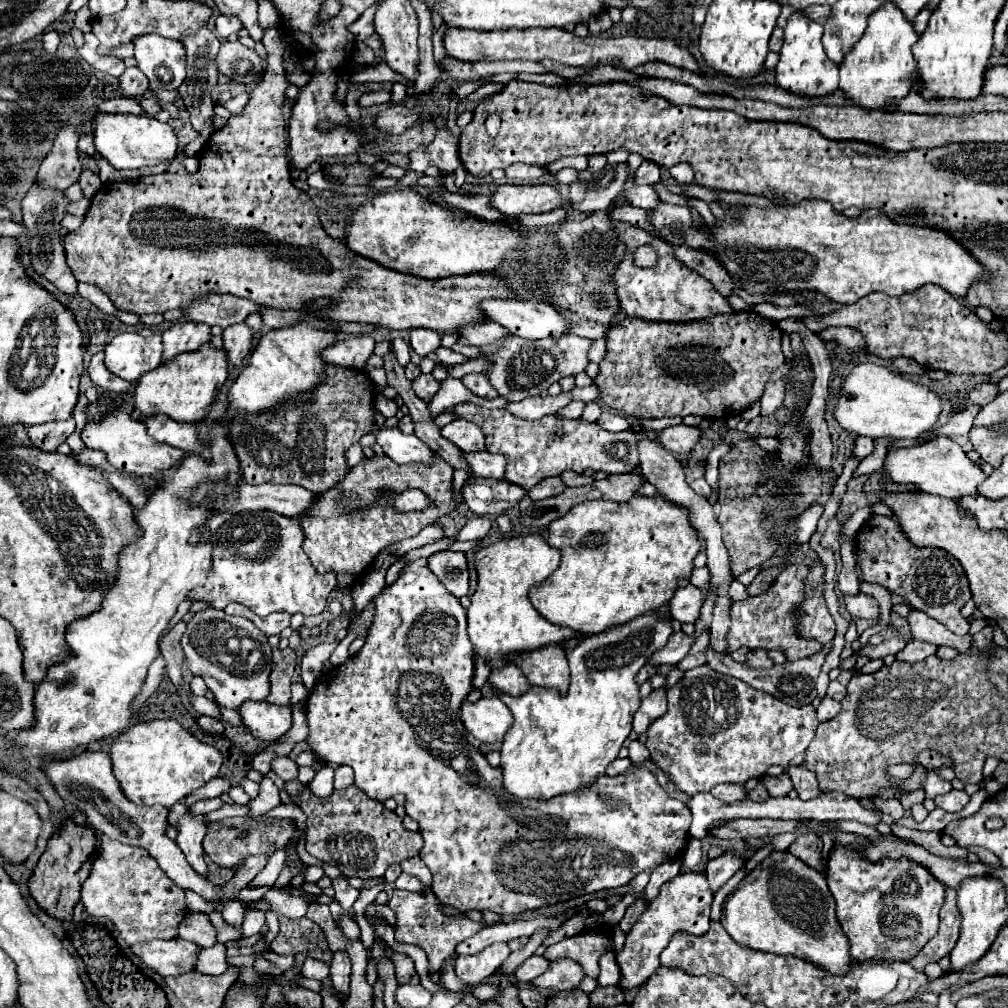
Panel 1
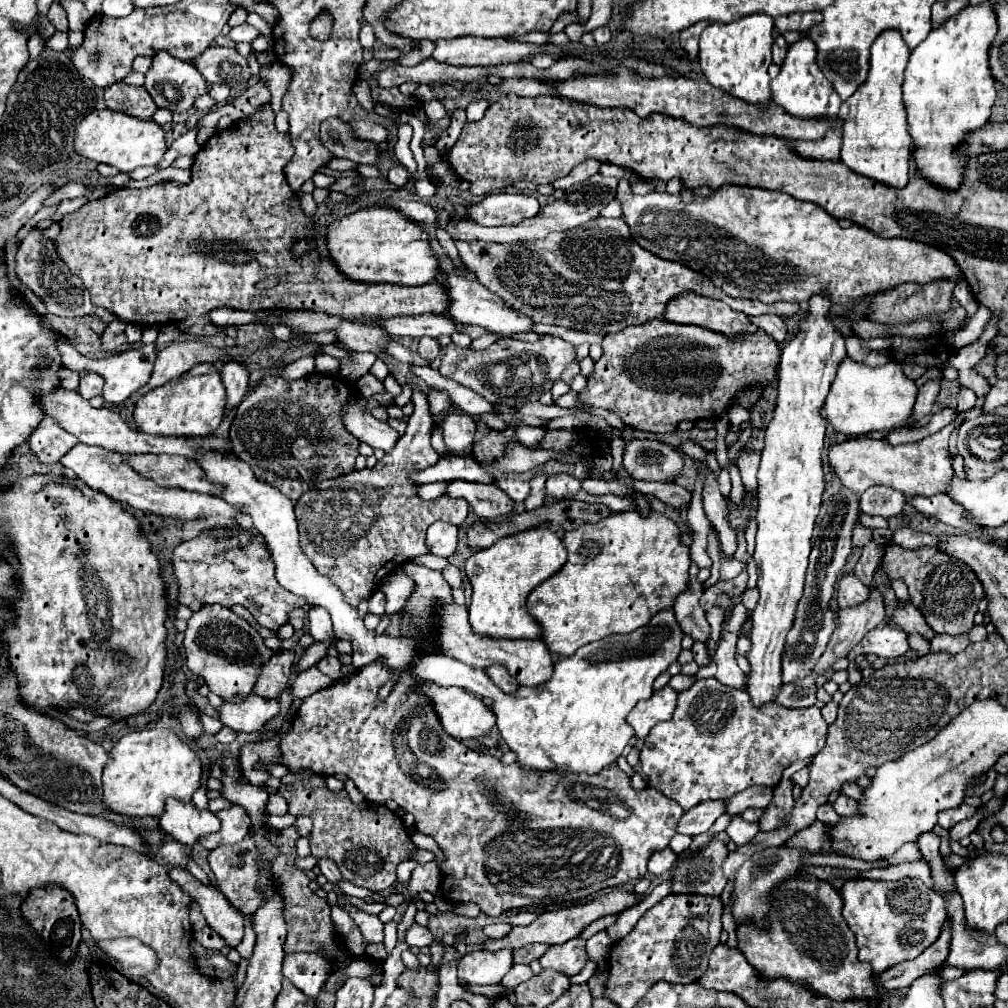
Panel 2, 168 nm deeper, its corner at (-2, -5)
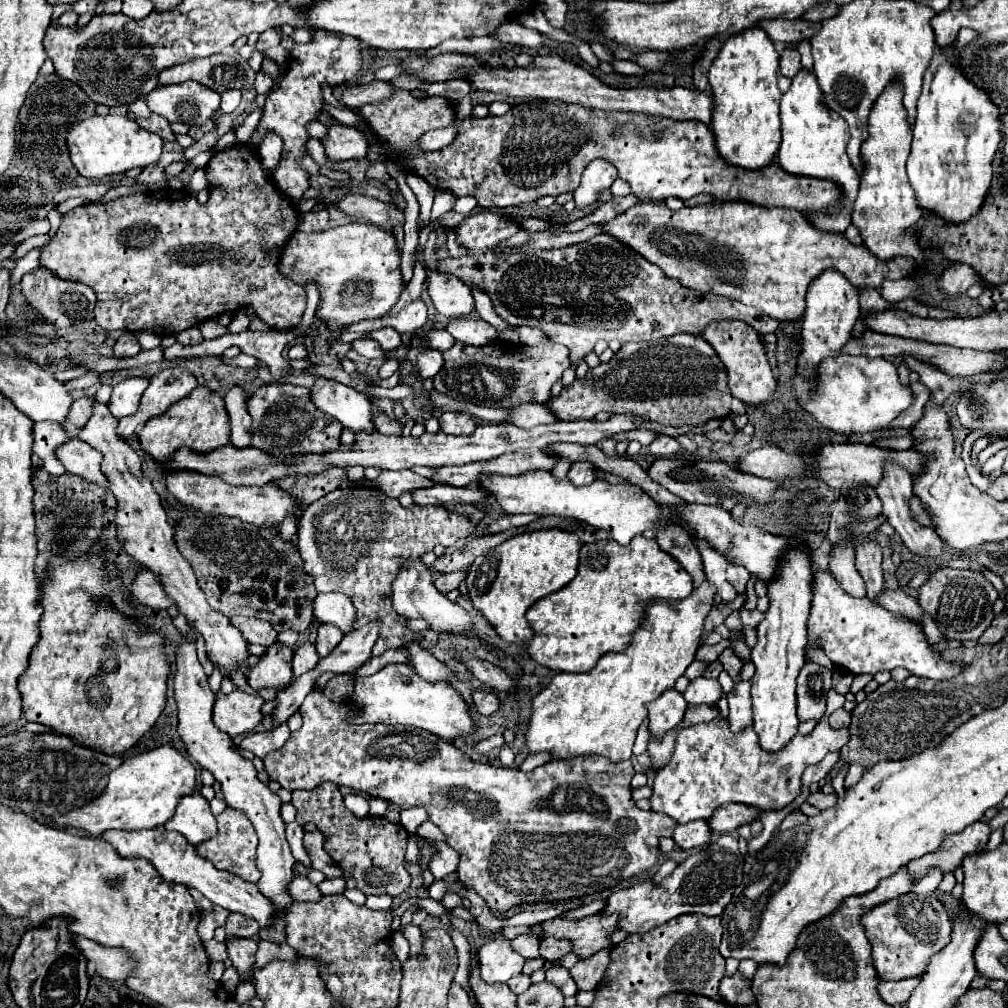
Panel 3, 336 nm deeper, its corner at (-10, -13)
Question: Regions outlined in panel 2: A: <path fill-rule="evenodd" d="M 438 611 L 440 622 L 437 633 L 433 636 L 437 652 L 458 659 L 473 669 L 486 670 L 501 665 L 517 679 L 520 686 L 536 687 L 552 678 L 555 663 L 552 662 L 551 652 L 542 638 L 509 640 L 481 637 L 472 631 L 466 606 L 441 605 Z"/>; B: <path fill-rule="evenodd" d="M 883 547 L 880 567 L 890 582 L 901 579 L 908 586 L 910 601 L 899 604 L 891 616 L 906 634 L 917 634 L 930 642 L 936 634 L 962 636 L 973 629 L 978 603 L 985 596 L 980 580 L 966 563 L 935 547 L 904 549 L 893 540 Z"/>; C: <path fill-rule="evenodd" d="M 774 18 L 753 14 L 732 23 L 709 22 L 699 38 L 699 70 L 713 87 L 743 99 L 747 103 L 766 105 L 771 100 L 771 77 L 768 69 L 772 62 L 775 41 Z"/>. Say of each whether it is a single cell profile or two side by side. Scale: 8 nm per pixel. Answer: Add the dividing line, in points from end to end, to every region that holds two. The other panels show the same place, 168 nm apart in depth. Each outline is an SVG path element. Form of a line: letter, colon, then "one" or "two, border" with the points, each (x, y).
A: one
B: two, border (910, 601), (924, 620), (937, 633)
C: one

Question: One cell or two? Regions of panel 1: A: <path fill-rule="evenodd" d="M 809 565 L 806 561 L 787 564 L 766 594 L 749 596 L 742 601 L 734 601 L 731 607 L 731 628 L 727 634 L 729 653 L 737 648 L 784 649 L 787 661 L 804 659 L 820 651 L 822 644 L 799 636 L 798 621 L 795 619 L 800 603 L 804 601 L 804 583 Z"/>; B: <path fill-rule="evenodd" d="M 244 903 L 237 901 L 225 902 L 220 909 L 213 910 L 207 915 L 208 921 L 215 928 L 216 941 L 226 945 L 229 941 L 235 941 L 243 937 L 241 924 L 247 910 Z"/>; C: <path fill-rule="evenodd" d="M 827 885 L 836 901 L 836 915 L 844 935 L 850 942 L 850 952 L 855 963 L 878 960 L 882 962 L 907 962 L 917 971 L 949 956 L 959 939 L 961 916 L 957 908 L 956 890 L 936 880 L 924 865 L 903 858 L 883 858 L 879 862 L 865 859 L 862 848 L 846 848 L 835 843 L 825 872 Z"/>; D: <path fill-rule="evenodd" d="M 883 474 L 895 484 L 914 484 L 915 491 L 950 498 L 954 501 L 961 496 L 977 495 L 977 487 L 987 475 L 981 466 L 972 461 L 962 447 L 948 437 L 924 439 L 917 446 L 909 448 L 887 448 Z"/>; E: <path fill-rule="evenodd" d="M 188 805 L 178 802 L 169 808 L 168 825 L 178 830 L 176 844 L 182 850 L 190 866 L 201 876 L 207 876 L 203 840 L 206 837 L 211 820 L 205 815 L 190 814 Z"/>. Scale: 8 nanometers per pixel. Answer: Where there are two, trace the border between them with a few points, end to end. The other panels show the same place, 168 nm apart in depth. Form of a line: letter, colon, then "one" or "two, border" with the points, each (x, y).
A: one
B: two, border (220, 909), (221, 916), (227, 922), (240, 927)
C: two, border (946, 887), (944, 889), (944, 900), (938, 912), (937, 931), (913, 957), (906, 961)
D: one
E: one

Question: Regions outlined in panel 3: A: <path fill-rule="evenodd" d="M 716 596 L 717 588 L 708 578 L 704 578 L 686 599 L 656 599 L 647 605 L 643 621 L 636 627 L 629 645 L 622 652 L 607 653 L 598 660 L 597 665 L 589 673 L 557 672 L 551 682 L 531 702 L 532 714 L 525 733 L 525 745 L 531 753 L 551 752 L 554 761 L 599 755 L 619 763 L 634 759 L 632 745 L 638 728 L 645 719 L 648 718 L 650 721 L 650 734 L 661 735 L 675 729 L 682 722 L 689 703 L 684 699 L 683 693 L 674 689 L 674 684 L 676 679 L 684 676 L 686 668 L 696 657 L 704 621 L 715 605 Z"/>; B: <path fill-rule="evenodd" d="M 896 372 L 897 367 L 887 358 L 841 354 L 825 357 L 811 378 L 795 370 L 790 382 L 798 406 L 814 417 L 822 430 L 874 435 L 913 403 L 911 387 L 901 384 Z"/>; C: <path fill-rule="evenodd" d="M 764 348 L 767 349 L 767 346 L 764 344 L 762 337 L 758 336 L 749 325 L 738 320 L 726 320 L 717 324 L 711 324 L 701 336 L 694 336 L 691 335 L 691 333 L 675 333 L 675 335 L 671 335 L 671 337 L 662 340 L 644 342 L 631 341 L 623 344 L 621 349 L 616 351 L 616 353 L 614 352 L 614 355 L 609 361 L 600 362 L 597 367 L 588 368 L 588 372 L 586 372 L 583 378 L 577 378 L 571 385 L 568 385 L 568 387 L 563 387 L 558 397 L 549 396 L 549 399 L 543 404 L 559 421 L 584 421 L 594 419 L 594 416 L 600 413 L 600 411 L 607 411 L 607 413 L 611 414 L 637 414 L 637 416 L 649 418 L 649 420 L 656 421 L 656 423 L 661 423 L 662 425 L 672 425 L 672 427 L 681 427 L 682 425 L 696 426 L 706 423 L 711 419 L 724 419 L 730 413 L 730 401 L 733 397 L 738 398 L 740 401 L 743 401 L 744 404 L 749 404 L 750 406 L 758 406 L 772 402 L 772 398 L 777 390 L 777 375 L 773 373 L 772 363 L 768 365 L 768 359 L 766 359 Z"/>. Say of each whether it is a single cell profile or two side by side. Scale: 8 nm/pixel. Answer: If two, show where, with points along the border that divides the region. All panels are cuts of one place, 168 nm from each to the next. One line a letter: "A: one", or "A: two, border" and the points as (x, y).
A: two, border (673, 688), (667, 688), (646, 705), (647, 717)
B: one
C: two, border (700, 336), (711, 346), (722, 363), (727, 386), (733, 396)

